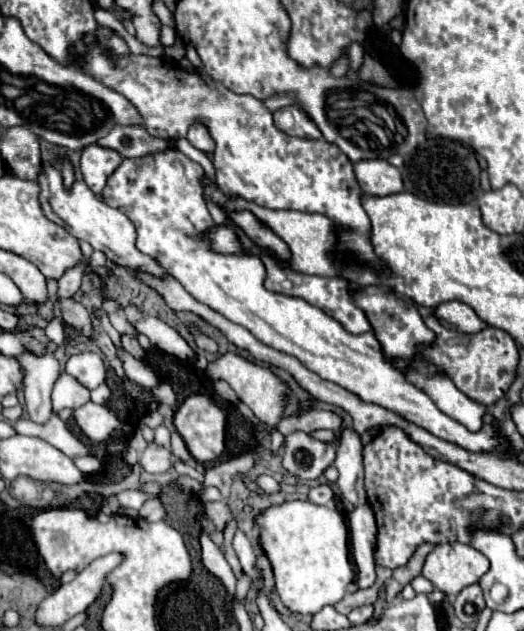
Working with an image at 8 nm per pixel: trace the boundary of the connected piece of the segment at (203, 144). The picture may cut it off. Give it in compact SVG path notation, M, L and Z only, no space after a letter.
M199 122L193 124L193 126L189 128L187 140L189 140L197 150L201 150L201 152L205 152L205 154L213 154L213 150L215 150L215 142L213 142L213 138L209 136L207 128L205 128L203 124L199 124Z

